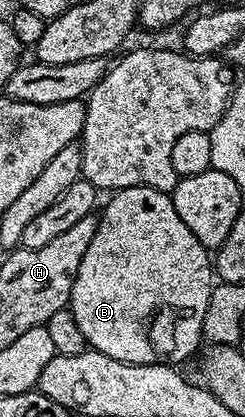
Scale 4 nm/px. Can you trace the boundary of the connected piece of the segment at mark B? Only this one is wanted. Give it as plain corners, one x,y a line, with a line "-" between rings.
124,187
107,199
110,200
106,208
98,215
96,237
92,237
74,278
68,310
93,350
136,365
182,365
194,350
199,350
198,342
204,339
204,313
208,313
208,297
212,297
216,286
211,252
180,221
180,213
176,213
174,200
167,192
151,187

